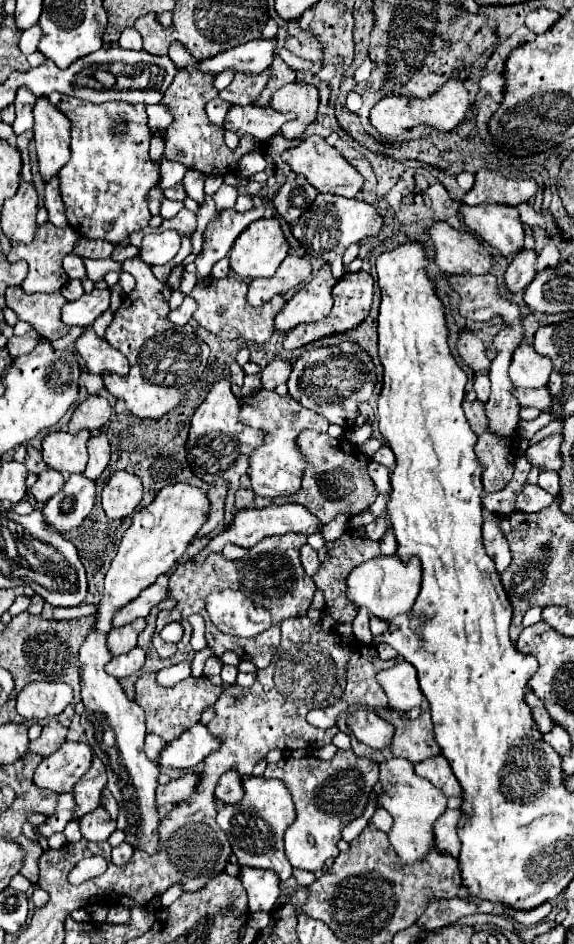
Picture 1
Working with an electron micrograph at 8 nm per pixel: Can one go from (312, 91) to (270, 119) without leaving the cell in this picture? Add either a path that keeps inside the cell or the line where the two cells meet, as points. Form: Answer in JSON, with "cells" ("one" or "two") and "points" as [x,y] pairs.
{"cells":"two","points":[[270,105],[275,110],[282,112],[290,112],[291,114],[293,114],[293,119],[291,121],[285,122],[280,132]]}

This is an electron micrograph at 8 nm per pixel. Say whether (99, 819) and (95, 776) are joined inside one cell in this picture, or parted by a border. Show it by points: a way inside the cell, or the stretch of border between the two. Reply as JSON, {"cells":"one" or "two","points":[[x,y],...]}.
{"cells":"two","points":[[78,819],[81,819],[85,814],[88,814],[89,812],[93,812],[93,810],[96,810],[101,805]]}

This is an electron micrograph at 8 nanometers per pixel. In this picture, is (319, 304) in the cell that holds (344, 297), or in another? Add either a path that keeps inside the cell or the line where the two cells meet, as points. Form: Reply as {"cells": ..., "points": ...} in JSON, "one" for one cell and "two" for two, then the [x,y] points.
{"cells":"two","points":[[287,333],[299,324],[316,322],[330,314],[334,304],[332,291],[337,282],[339,282],[339,279]]}

